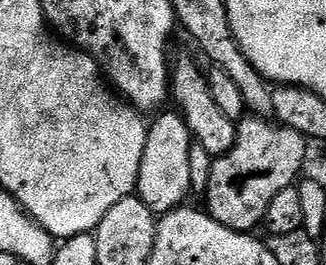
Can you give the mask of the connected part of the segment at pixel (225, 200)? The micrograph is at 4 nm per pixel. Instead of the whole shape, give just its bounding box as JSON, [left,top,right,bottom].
[203,115,310,233]

